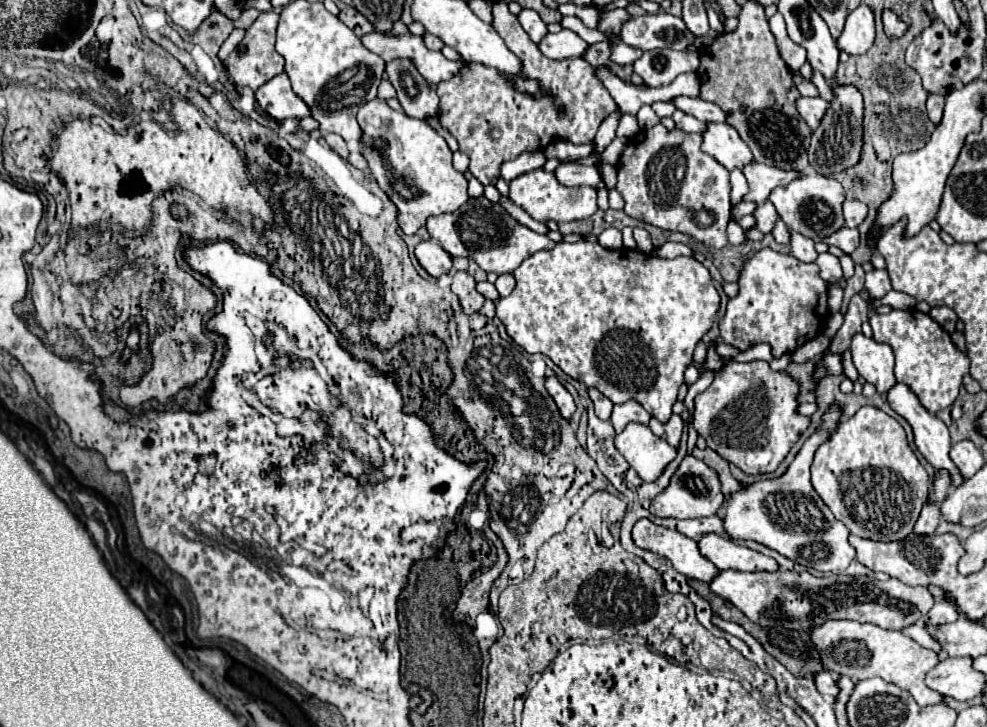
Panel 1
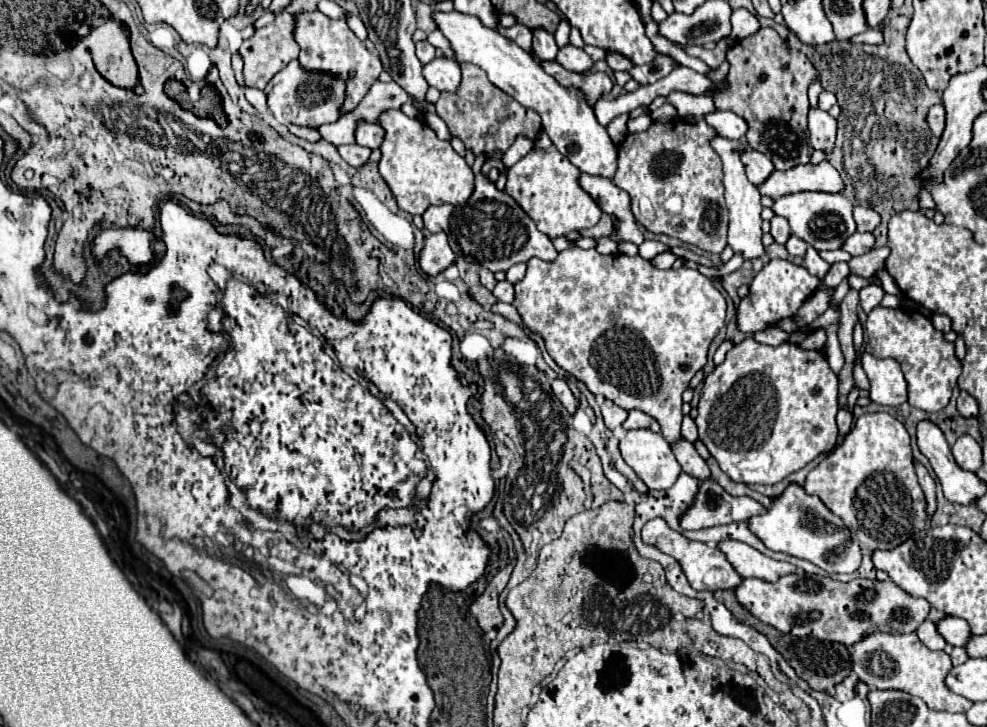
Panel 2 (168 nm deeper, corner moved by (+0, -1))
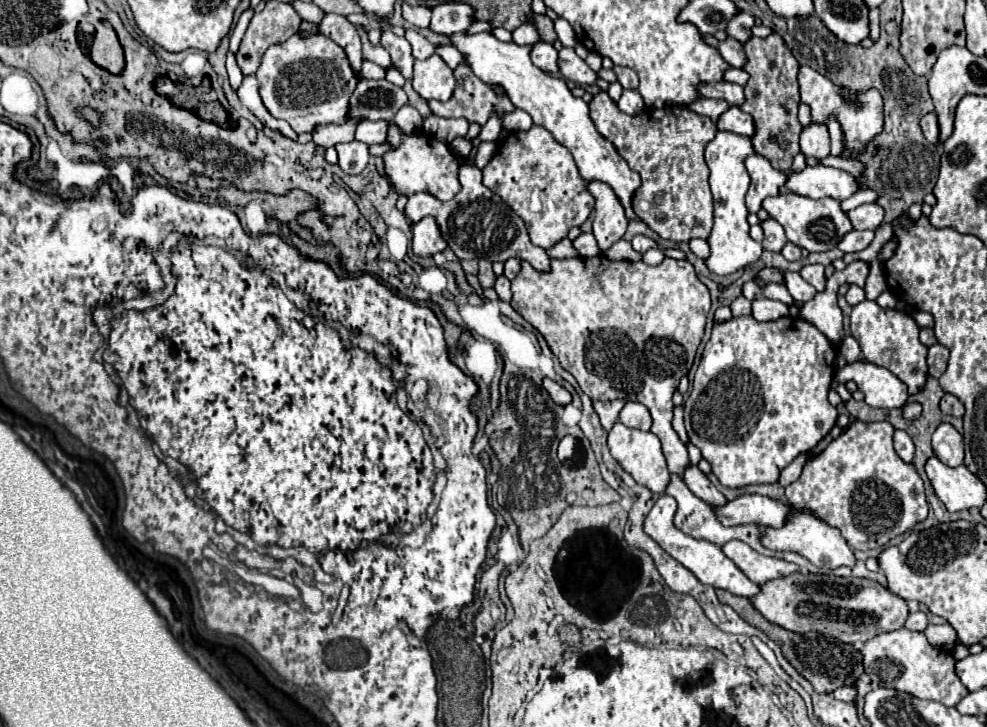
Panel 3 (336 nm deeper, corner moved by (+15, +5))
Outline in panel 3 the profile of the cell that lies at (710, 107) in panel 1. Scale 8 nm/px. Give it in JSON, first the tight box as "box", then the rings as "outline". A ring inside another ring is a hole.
{"box":[716,105,752,137],"outline":[[[734,105],[718,117],[716,125],[718,125],[718,131],[732,131],[738,135],[752,137],[752,117],[744,115],[744,111],[740,111]]]}

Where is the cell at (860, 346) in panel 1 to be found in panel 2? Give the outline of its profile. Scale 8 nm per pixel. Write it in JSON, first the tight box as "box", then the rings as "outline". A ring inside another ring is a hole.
{"box":[861,353,907,407],"outline":[[[863,353],[861,363],[869,377],[869,393],[875,403],[899,407],[907,401],[907,381],[895,359],[877,359],[871,353]]]}

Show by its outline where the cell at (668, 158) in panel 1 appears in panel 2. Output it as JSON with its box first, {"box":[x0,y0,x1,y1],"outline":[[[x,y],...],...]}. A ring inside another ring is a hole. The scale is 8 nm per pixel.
{"box":[615,119,727,253],"outline":[[[673,119],[667,123],[653,121],[643,133],[627,133],[623,143],[619,145],[619,169],[615,175],[615,183],[631,195],[631,209],[647,231],[663,233],[683,243],[695,245],[709,253],[721,253],[727,247],[727,207],[723,197],[723,165],[715,149],[711,147],[711,139],[717,137],[715,129],[711,129],[703,119],[697,123],[687,123],[683,119]],[[671,193],[679,193],[683,197],[683,209],[677,217],[669,217],[663,203]]]}

